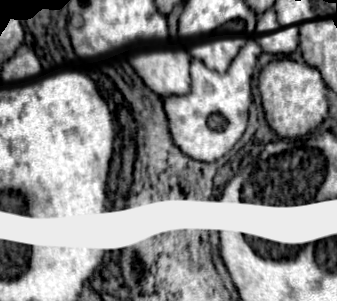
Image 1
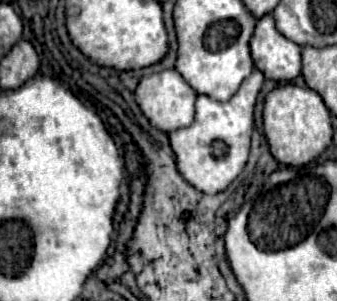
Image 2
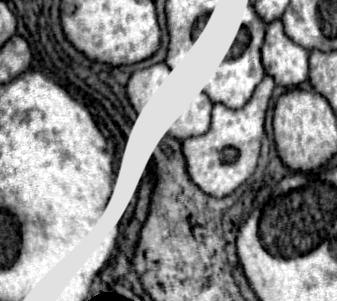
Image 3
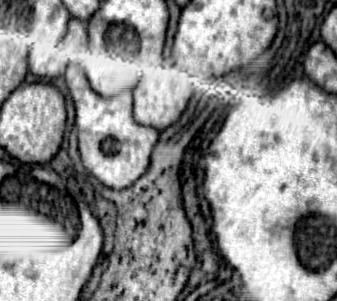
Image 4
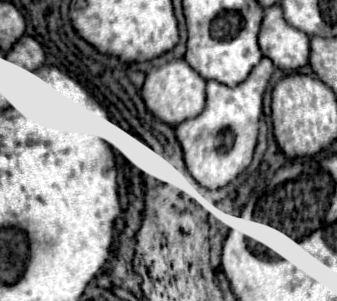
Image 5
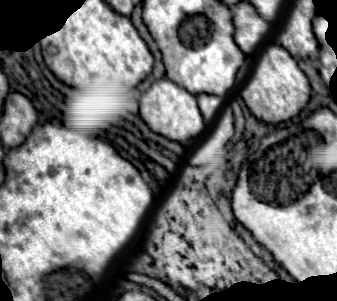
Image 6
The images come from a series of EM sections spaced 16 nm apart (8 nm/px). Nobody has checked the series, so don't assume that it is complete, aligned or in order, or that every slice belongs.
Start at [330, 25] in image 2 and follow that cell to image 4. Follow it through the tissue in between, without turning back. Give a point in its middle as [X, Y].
[21, 17]

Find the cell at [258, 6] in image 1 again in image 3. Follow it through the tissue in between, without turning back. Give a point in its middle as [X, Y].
[272, 0]

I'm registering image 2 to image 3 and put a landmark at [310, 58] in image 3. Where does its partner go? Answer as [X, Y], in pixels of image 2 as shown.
[303, 54]

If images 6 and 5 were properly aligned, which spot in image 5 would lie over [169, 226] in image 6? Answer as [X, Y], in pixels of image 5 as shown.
[161, 250]

